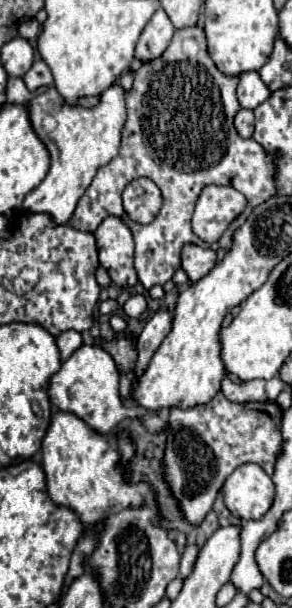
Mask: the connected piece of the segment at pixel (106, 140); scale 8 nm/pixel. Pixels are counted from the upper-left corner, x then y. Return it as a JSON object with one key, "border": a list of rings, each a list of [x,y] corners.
{"border":[[[111,85],[101,95],[101,103],[97,107],[85,109],[81,105],[65,105],[55,89],[47,89],[29,99],[27,109],[37,137],[49,151],[51,167],[41,185],[25,195],[23,209],[27,213],[45,213],[55,225],[67,225],[97,169],[109,163],[119,151],[121,127],[125,123],[125,93],[119,85]]]}

